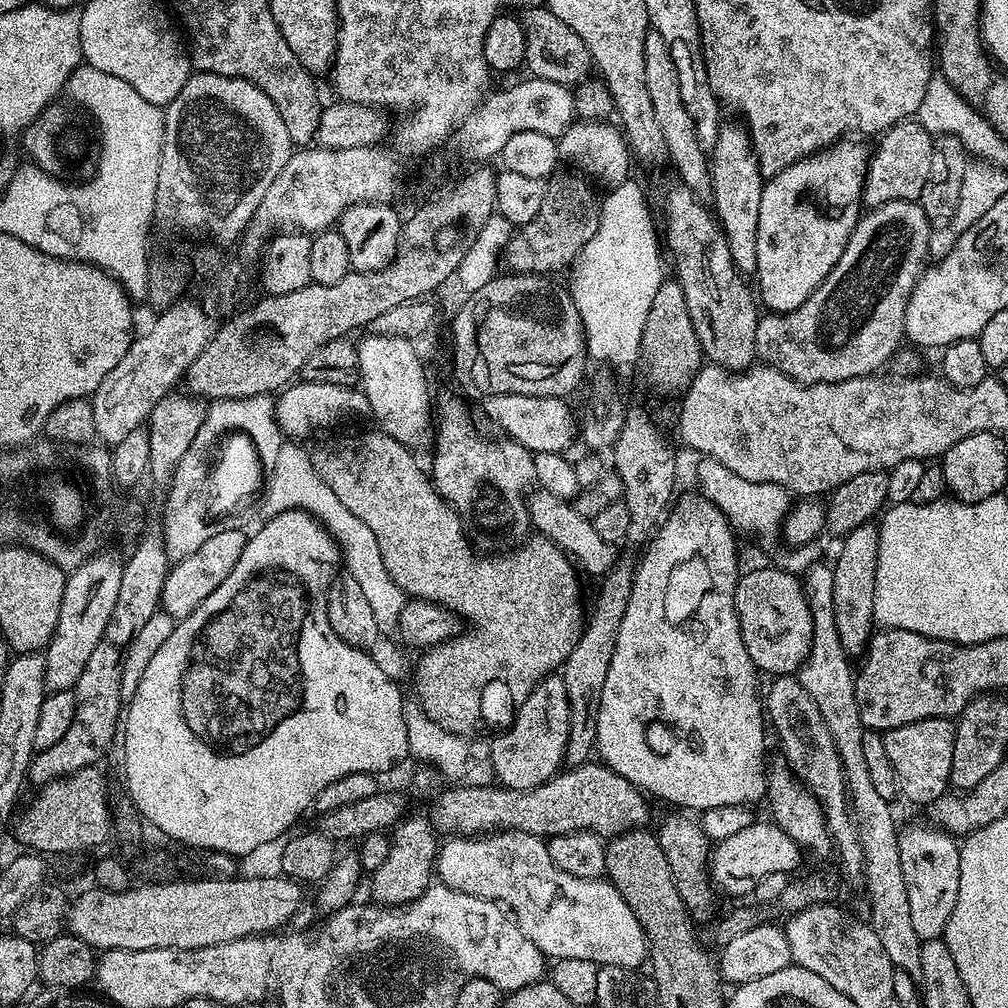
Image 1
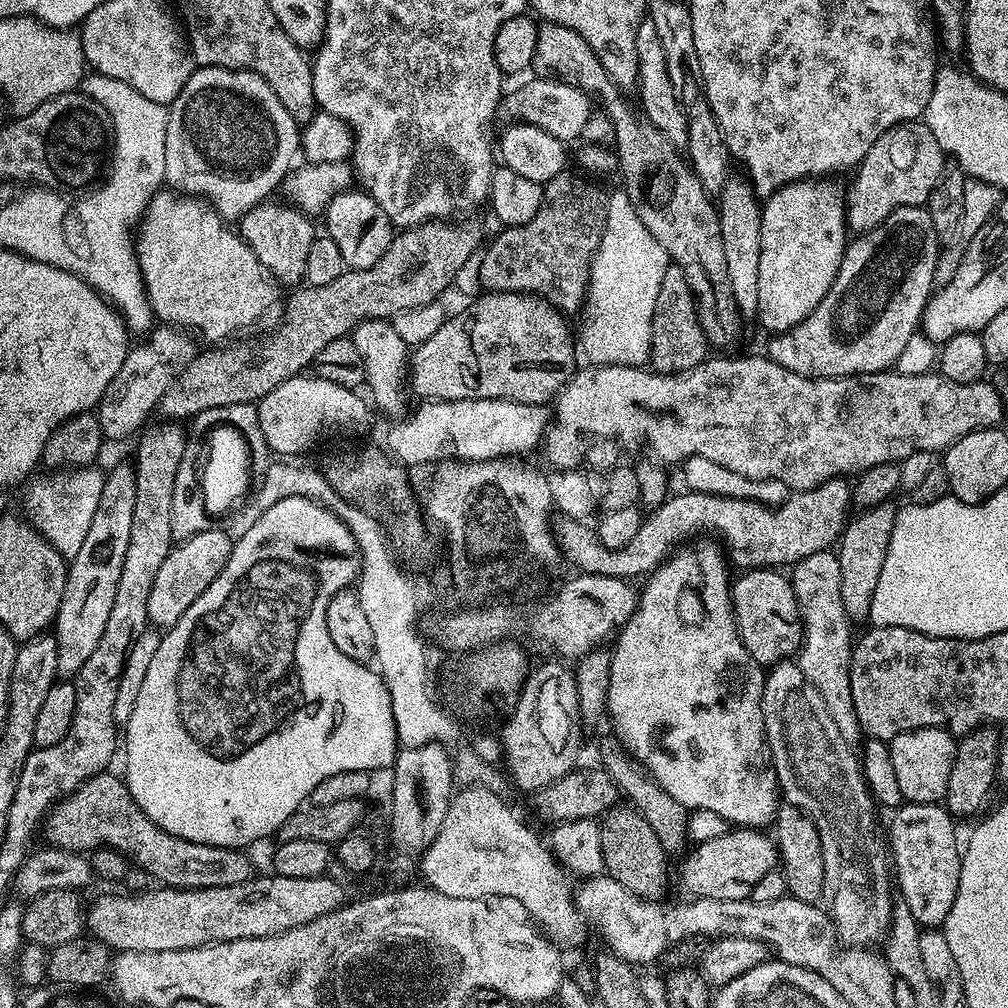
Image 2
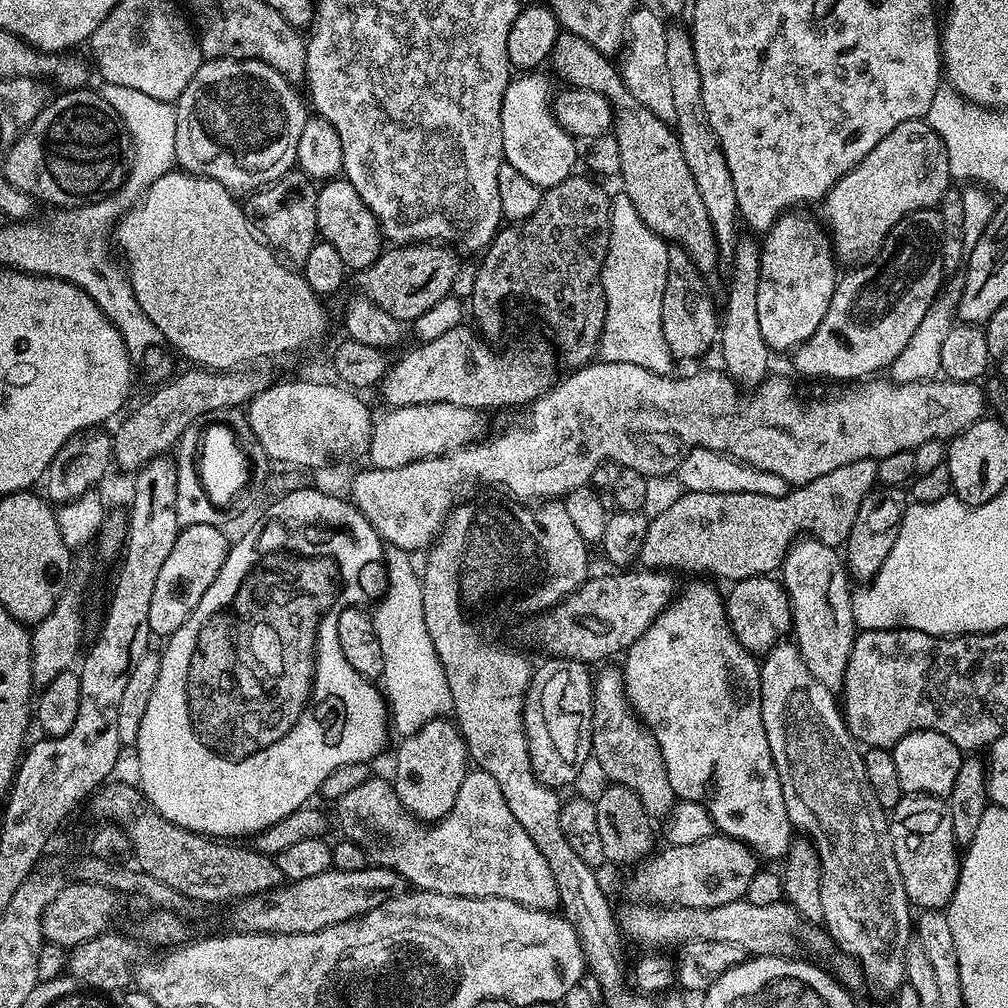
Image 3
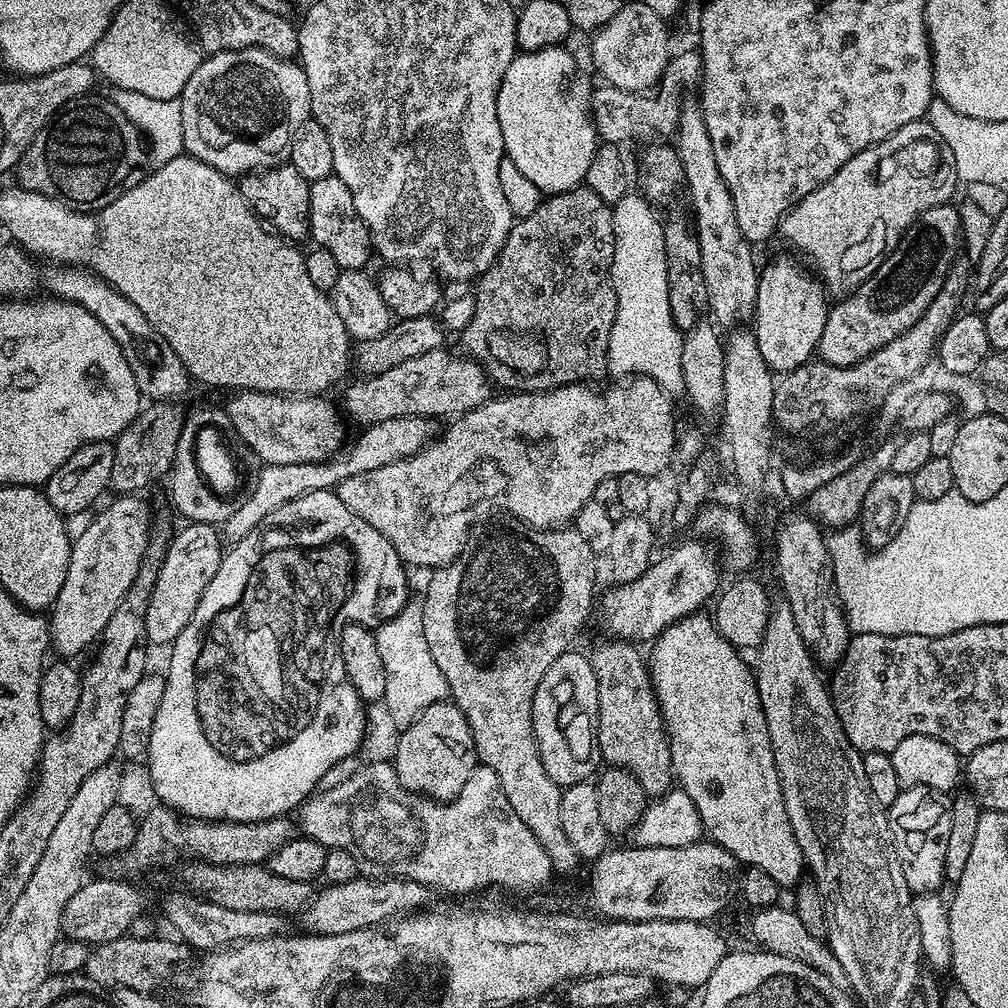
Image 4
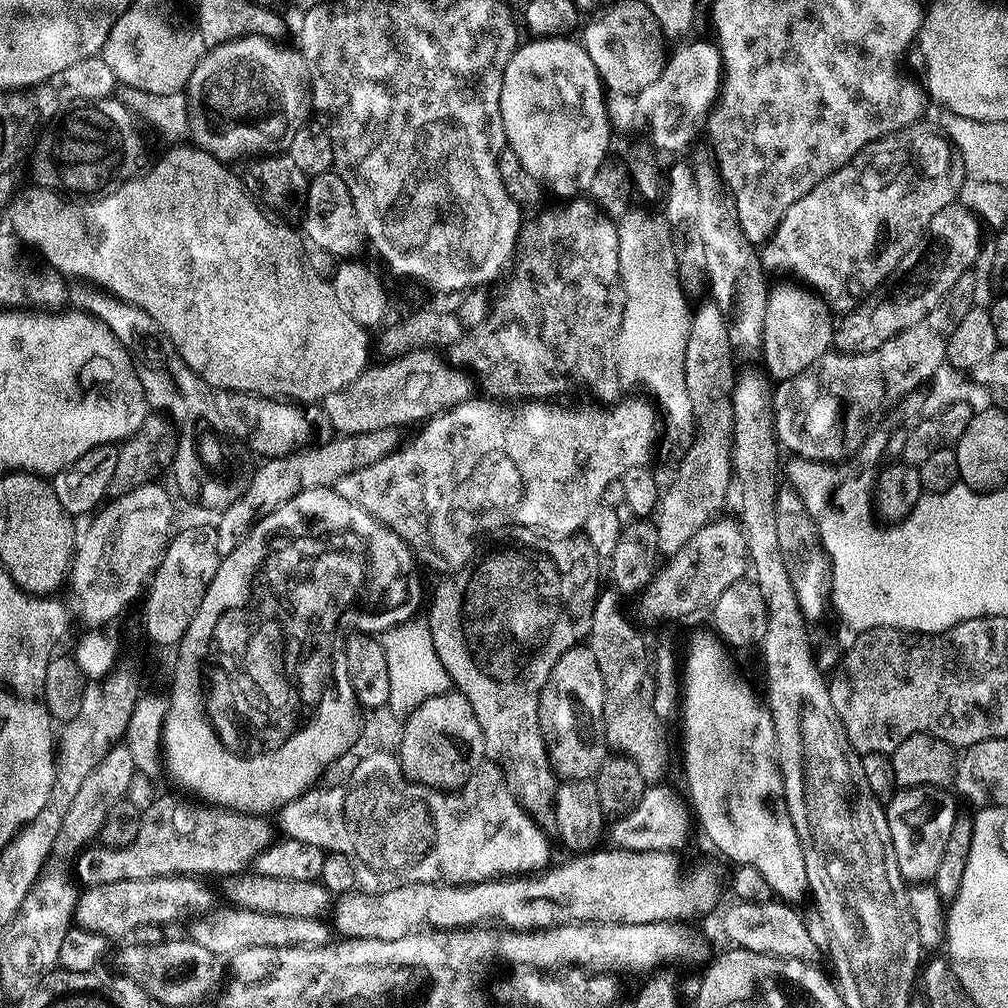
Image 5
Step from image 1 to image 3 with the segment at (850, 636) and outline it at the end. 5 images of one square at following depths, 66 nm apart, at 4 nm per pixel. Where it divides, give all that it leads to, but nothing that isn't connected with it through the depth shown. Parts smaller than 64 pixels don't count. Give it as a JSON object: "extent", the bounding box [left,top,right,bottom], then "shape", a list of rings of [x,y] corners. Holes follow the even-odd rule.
{"extent":[842,486,909,582],"shape":[[[877,486],[870,489],[866,498],[862,498],[862,506],[858,506],[858,518],[854,518],[848,542],[842,548],[846,567],[853,581],[870,582],[878,574],[878,570],[882,570],[882,562],[886,562],[886,558],[890,558],[890,550],[894,550],[894,542],[898,538],[898,530],[909,503],[909,493],[903,487]]]}

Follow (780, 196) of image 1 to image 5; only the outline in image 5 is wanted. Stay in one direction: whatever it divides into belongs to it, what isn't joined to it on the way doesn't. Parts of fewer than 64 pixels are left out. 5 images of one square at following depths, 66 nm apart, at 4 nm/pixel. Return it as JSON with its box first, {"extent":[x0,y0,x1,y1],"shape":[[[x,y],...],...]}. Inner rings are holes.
{"extent":[758,283,818,382],"shape":[[[788,283],[792,284],[780,284],[769,294],[768,305],[765,306],[764,312],[762,311],[762,327],[758,333],[760,356],[764,359],[763,371],[776,382],[783,382],[802,374],[802,370],[806,370],[818,360],[813,293],[799,283]]]}

